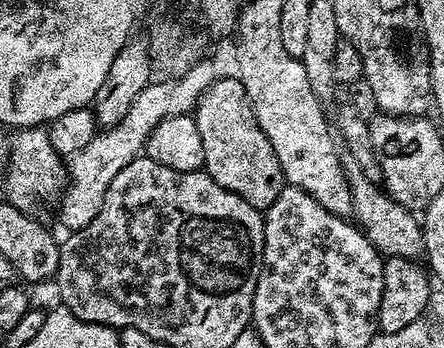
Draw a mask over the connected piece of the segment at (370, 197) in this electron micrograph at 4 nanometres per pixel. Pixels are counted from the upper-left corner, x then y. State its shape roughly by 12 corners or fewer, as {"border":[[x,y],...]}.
{"border":[[343,155],[357,227],[383,257],[418,260],[419,217]]}

